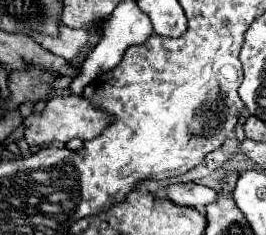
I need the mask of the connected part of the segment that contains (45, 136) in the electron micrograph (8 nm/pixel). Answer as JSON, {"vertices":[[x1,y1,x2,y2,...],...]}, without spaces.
{"vertices":[[57,96,47,102,47,106,43,108,39,118,37,118,37,114,31,114,23,120,25,142,29,146,47,146,51,142,65,144,73,138,79,138,85,142,85,140,91,140,97,134,101,134,109,122,111,122,111,118,107,114,103,114,101,110,97,110,95,106,91,106,89,100,83,96]]}

